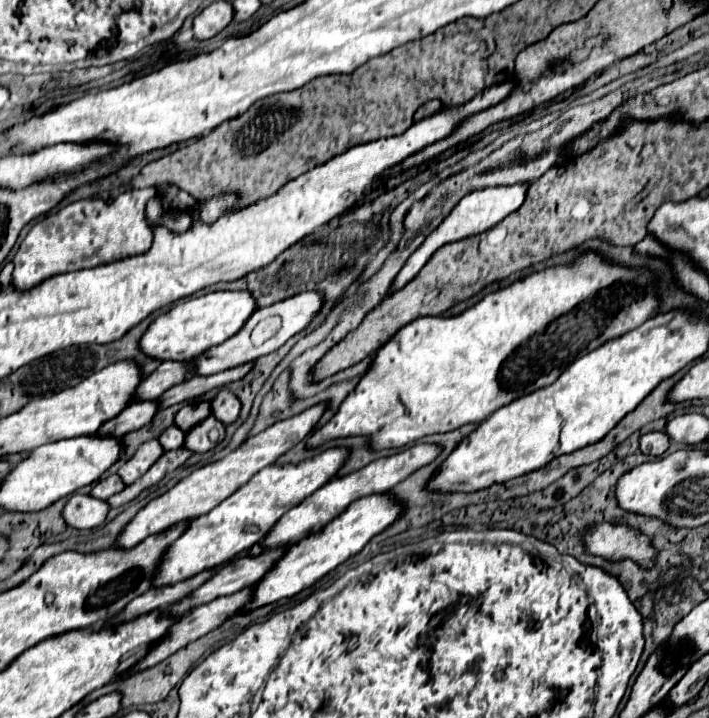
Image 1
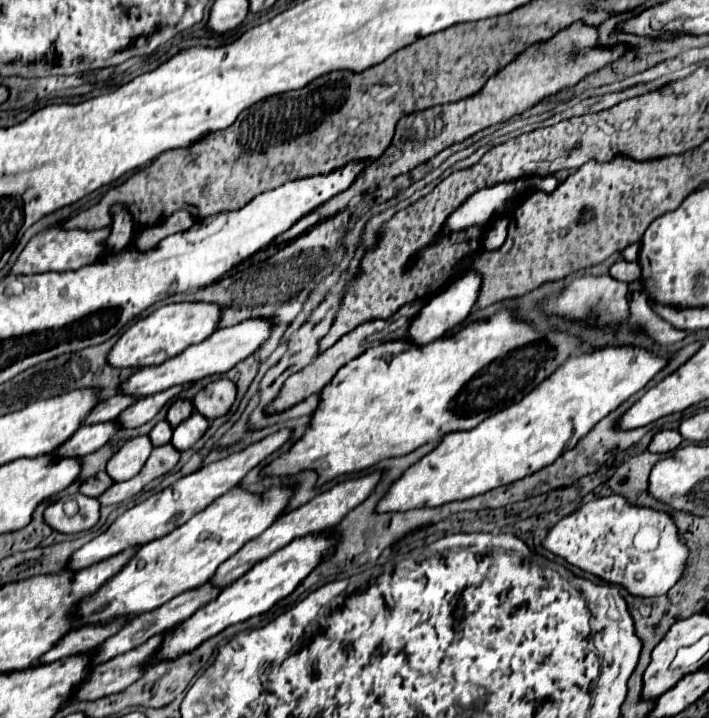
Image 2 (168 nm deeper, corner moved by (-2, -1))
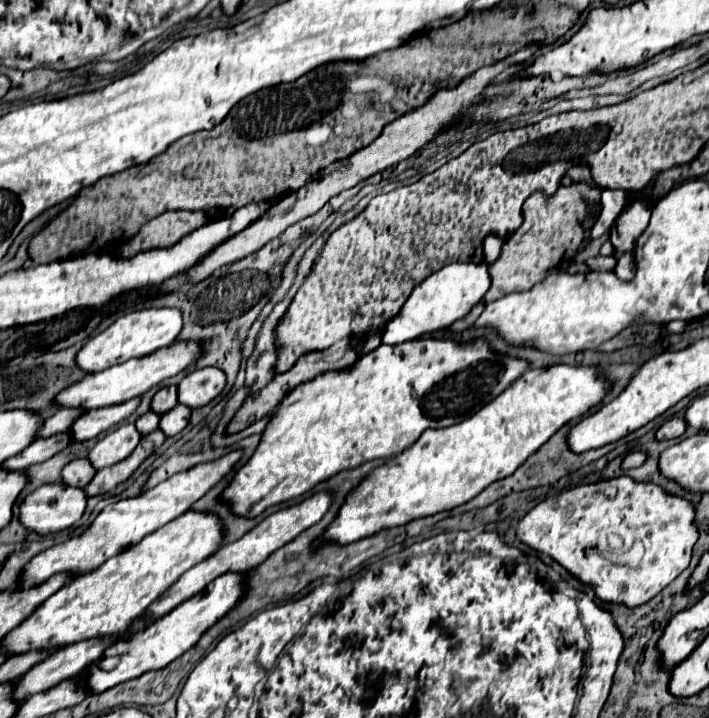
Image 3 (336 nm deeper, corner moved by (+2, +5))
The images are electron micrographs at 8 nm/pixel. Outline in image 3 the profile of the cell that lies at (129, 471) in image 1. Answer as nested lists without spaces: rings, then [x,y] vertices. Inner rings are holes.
[[[123,424],[121,428],[107,434],[103,440],[95,444],[95,448],[89,452],[89,460],[95,470],[119,464],[131,456],[139,440],[141,440],[141,434],[137,432],[135,424]]]

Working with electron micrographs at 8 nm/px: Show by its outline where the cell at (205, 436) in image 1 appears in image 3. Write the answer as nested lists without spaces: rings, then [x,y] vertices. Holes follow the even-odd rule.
[[[177,404],[173,410],[169,410],[169,414],[161,416],[159,428],[165,432],[165,436],[177,436],[181,430],[185,430],[185,426],[189,424],[189,418],[191,418],[191,408]]]

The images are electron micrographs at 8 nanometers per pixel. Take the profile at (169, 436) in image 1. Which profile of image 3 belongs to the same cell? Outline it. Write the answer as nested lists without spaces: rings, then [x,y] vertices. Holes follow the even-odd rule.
[[[147,412],[135,422],[135,426],[143,436],[147,436],[147,434],[151,434],[151,432],[155,432],[159,428],[159,420],[161,420],[161,416],[157,416],[155,412]]]

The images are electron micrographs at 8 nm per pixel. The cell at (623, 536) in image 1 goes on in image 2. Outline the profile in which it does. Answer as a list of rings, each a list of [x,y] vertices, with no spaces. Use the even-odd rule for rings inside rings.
[[[607,496],[599,500],[591,500],[559,520],[545,536],[541,546],[555,556],[563,556],[569,564],[581,568],[583,572],[595,574],[597,578],[623,586],[629,594],[641,598],[663,596],[677,584],[685,570],[685,562],[689,558],[689,548],[681,542],[679,530],[673,522],[673,514],[659,512],[653,508],[633,506],[625,502],[621,496]],[[641,526],[655,526],[661,532],[659,544],[651,552],[641,552],[633,546],[633,536]],[[637,572],[645,572],[641,580],[635,578]]]

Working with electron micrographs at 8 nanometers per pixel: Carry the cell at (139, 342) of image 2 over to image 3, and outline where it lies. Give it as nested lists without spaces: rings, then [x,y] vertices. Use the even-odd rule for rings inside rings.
[[[143,308],[129,312],[119,320],[115,320],[107,330],[93,336],[77,354],[77,364],[87,372],[101,372],[105,368],[123,364],[129,358],[141,358],[173,344],[181,334],[181,328],[183,328],[183,316],[179,308]]]

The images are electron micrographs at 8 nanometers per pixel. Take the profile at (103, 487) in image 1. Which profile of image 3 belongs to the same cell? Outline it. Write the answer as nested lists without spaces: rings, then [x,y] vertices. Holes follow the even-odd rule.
[[[79,458],[69,462],[63,468],[63,482],[67,486],[75,486],[75,488],[85,488],[95,476],[95,468],[91,466],[89,458]]]

